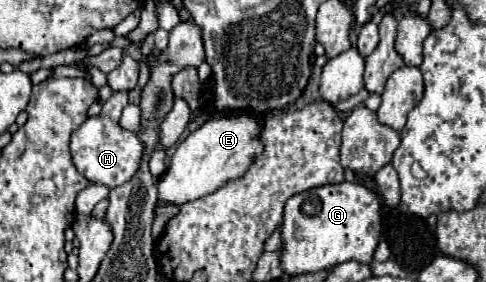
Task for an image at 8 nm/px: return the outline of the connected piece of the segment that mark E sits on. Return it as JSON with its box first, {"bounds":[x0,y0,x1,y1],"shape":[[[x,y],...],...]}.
{"bounds":[157,114,261,206],"shape":[[[231,114],[207,120],[195,132],[191,132],[185,142],[179,144],[175,156],[171,158],[169,170],[159,178],[157,206],[181,206],[189,200],[197,200],[205,194],[215,192],[227,180],[243,176],[251,160],[261,152],[261,144],[257,140],[259,130],[261,120],[251,114]]]}

